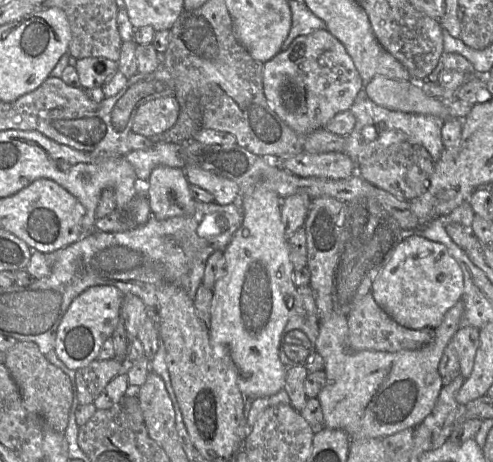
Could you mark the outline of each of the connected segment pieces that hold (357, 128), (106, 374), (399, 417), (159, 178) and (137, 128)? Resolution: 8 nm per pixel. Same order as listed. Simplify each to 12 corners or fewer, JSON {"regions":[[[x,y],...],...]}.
{"regions":[[[364,89],[344,153],[356,167],[405,138],[435,162],[443,152],[437,116],[388,110]],[[96,359],[75,371],[76,398],[93,403],[126,372],[124,359]],[[459,301],[417,350],[347,350],[321,320],[323,427],[350,441],[416,428],[443,387]],[[160,165],[146,194],[152,216],[188,216],[196,200],[183,168]],[[175,95],[138,107],[132,130],[146,137],[175,124]]]}

